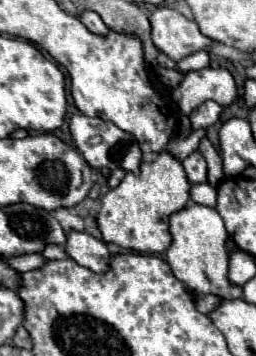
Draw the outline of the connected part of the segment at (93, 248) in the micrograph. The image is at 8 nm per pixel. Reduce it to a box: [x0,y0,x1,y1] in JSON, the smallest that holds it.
[65,230,109,272]

